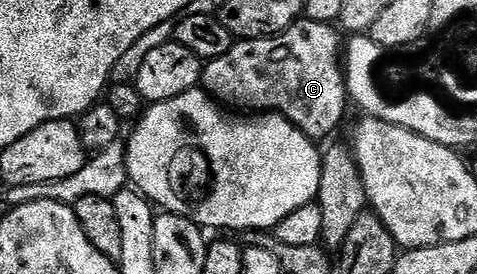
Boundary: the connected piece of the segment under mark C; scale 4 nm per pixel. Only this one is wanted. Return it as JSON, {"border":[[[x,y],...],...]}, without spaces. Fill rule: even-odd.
{"border":[[[302,19],[273,37],[234,40],[227,55],[204,62],[201,85],[204,92],[226,106],[237,104],[245,111],[279,113],[314,143],[321,143],[340,127],[345,105],[350,104],[340,36],[336,24]]]}

